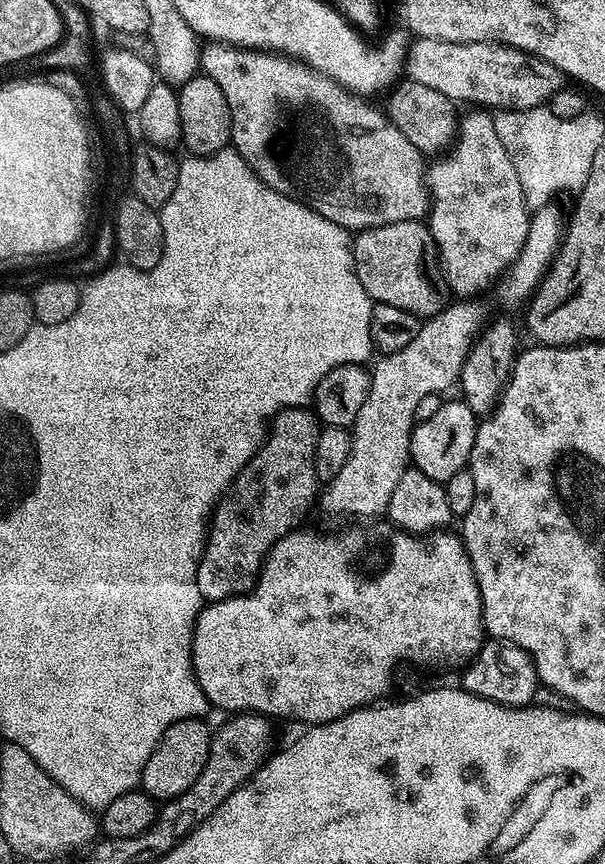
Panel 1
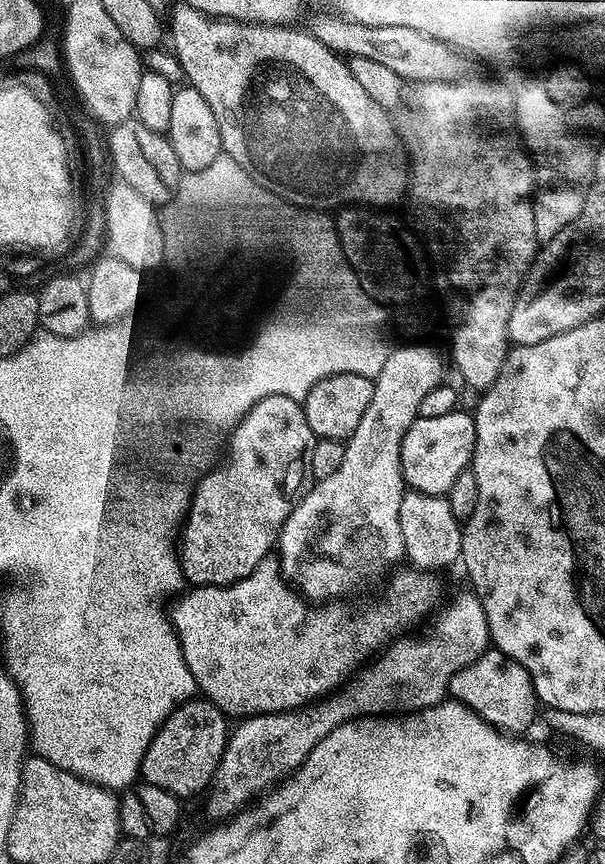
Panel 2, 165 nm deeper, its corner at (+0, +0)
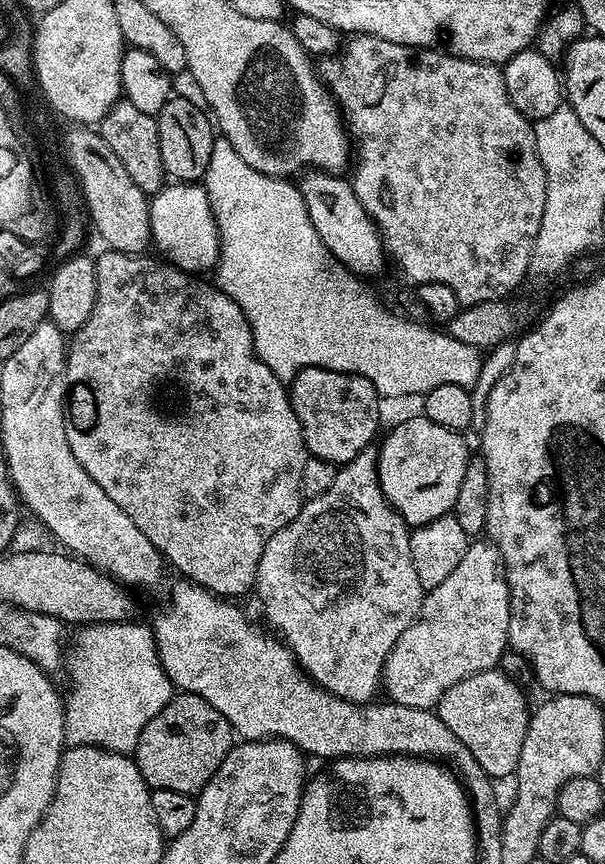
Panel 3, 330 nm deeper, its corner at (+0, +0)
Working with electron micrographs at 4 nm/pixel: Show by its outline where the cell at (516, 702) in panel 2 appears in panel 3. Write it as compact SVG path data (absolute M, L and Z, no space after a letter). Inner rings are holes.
M489 670L467 676L462 682L450 686L434 709L440 720L454 730L458 742L474 754L478 766L493 778L511 777L515 773L530 715L530 704L528 708L523 690L500 671Z

